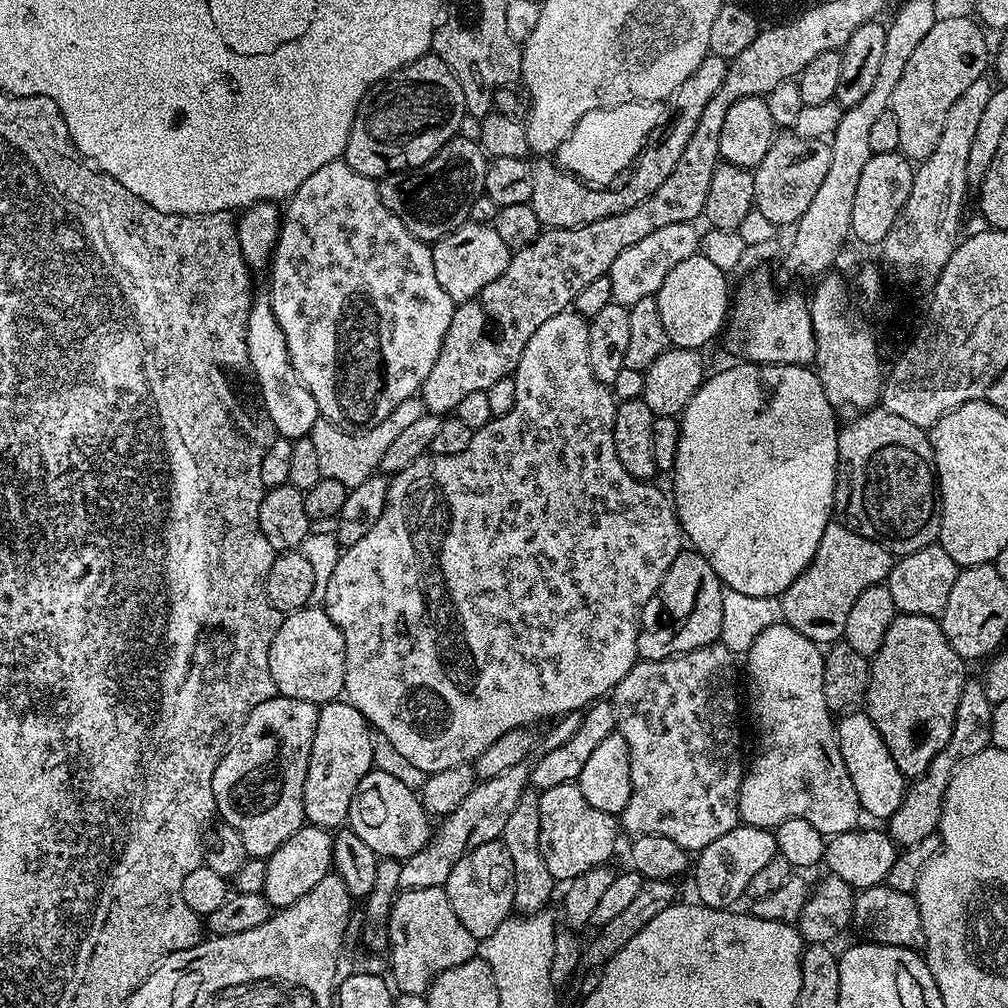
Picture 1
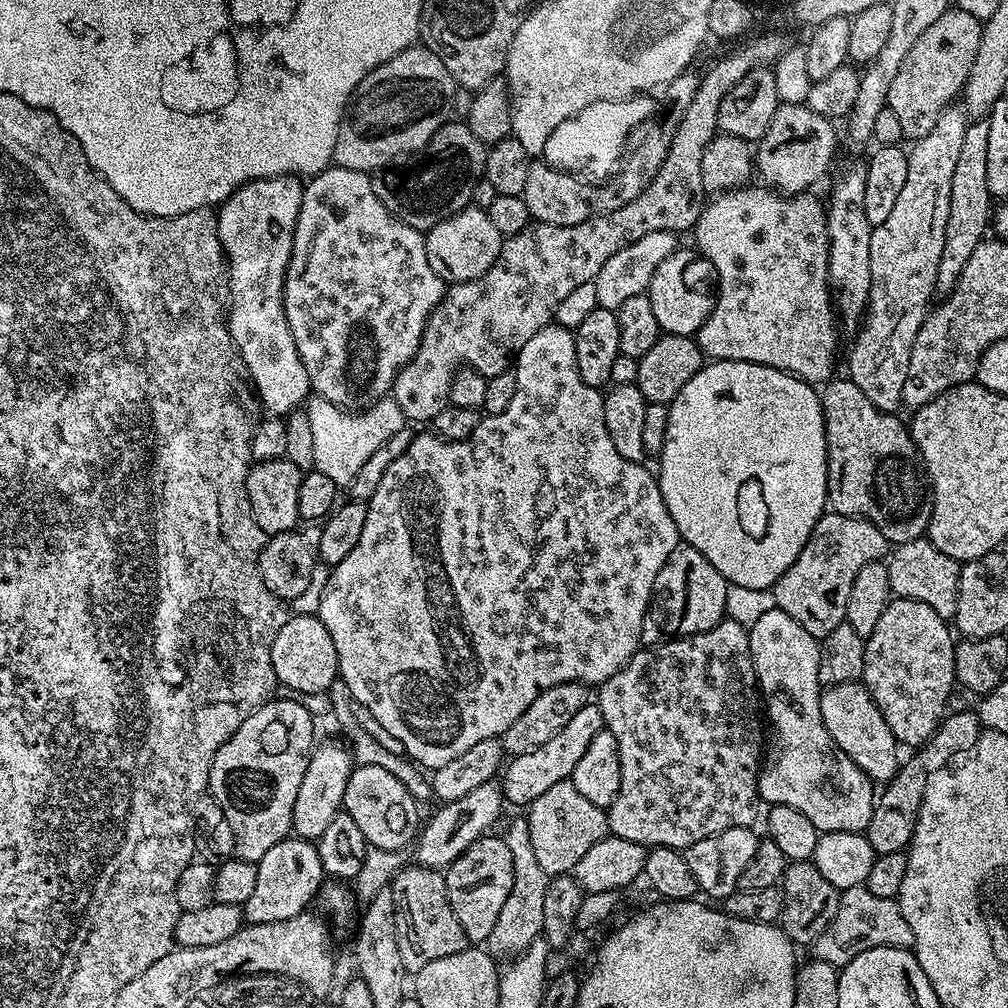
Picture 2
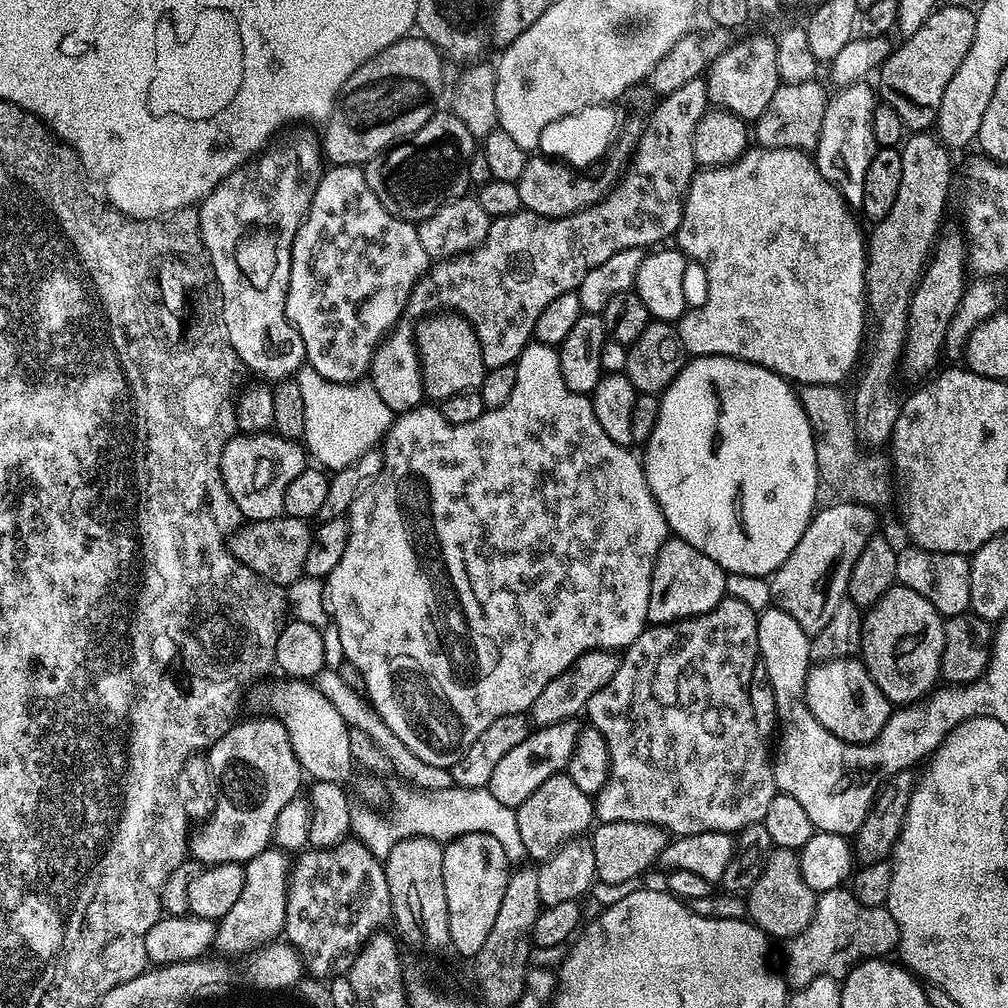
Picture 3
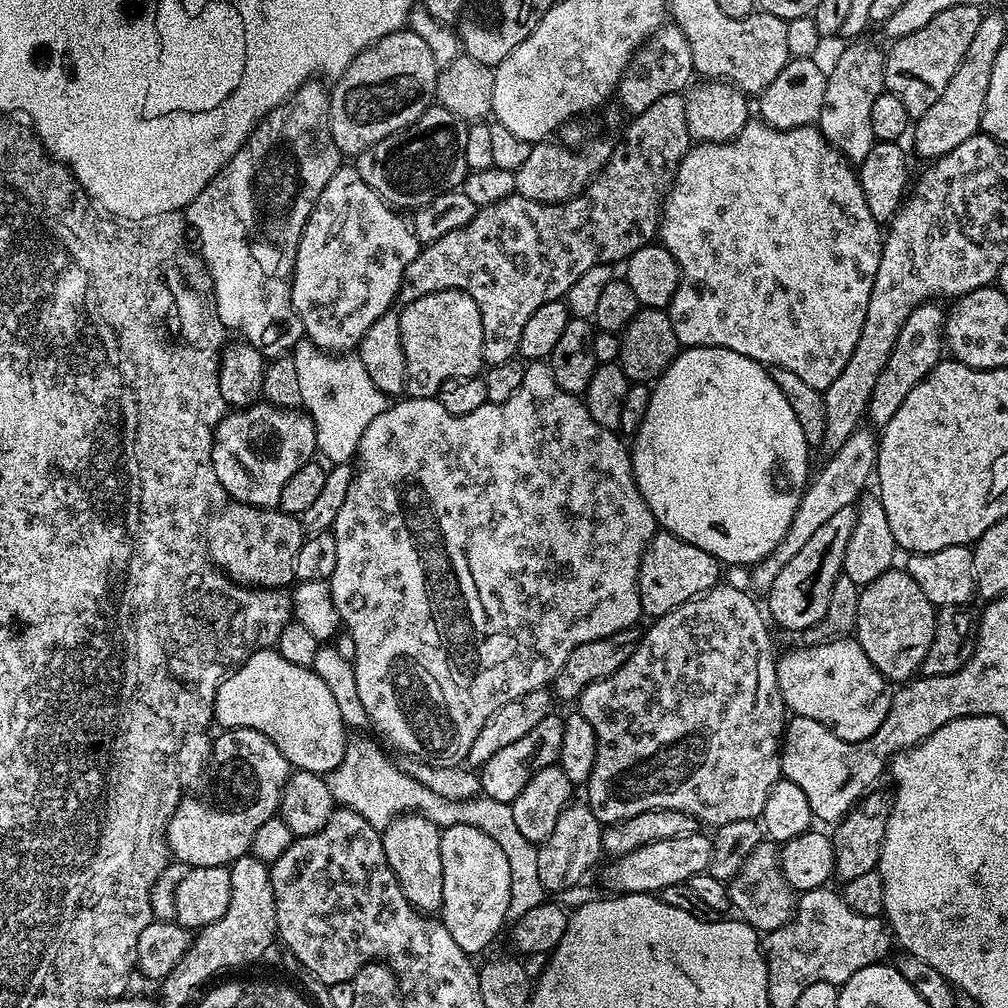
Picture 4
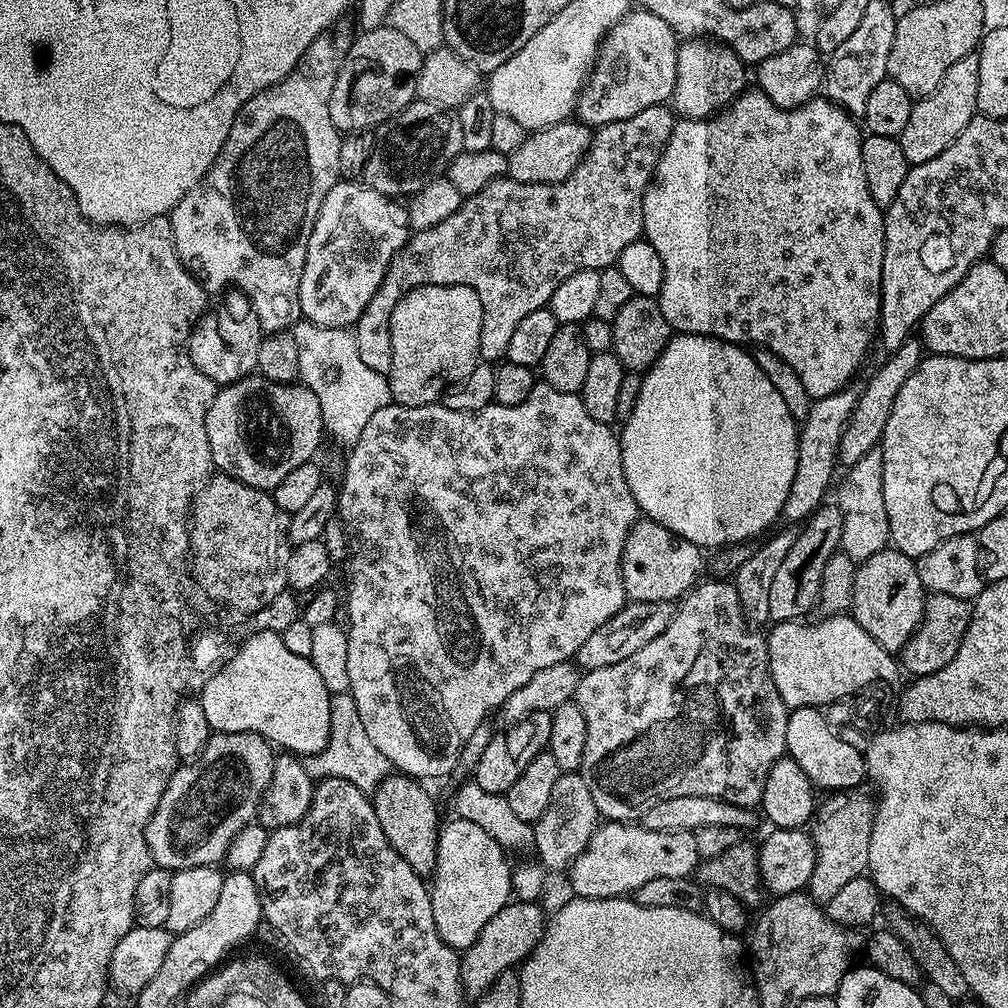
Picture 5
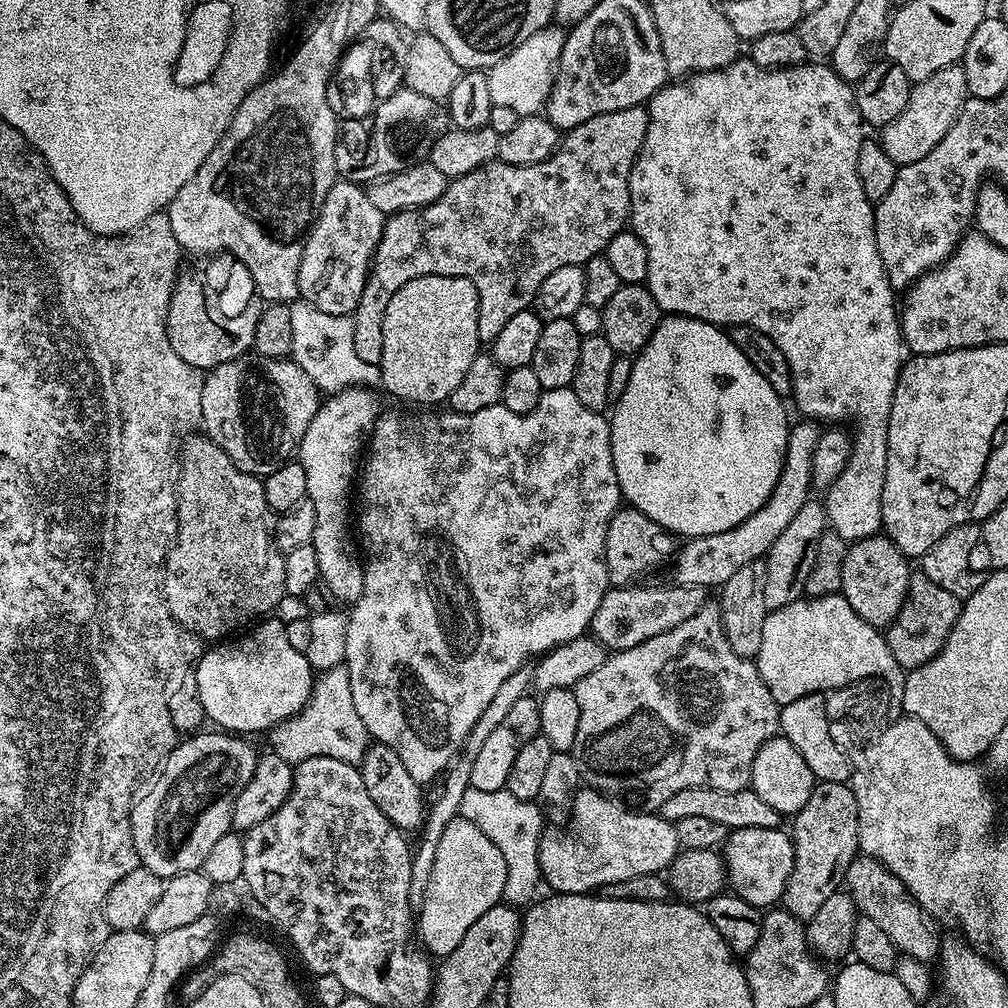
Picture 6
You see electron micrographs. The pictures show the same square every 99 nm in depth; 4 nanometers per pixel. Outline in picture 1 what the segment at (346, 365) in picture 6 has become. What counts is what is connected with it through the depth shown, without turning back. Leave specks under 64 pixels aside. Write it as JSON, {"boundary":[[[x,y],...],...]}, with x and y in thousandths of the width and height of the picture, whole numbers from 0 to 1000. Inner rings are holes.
{"boundary":[[[411,392],[403,395],[403,399],[397,400],[391,411],[387,411],[387,415],[356,431],[344,424],[331,421],[328,417],[320,415],[314,417],[308,434],[312,438],[313,448],[315,449],[320,474],[331,474],[331,478],[339,478],[345,485],[363,478],[363,474],[367,474],[376,465],[379,450],[383,450],[391,435],[395,435],[395,431],[399,431],[403,423],[407,423],[422,411],[421,398],[416,392]]]}

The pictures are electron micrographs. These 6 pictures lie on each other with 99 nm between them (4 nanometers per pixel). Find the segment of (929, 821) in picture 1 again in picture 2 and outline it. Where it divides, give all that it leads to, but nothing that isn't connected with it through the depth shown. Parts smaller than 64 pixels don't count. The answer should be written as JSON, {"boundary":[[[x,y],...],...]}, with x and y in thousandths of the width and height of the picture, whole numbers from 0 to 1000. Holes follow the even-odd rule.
{"boundary":[[[941,705],[929,721],[929,727],[925,732],[913,739],[904,747],[901,755],[896,755],[895,760],[890,761],[889,771],[876,779],[874,788],[868,795],[865,811],[859,822],[859,828],[863,839],[868,843],[870,849],[875,847],[887,847],[900,842],[905,835],[905,828],[911,815],[911,808],[915,800],[915,788],[919,788],[919,776],[927,764],[935,764],[946,748],[954,748],[954,744],[962,744],[966,736],[970,736],[974,719],[971,709],[964,706]]]}

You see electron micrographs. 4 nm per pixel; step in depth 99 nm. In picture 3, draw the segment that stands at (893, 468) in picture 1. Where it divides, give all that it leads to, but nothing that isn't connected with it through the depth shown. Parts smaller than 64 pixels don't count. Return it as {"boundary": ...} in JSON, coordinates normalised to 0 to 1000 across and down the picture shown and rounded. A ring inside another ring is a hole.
{"boundary":[[[796,381],[792,392],[800,415],[804,415],[804,427],[808,431],[808,454],[812,458],[814,481],[826,484],[832,495],[847,500],[858,500],[873,506],[876,500],[887,496],[887,465],[880,451],[869,446],[862,450],[855,443],[845,417],[845,402],[838,386],[827,381]]]}

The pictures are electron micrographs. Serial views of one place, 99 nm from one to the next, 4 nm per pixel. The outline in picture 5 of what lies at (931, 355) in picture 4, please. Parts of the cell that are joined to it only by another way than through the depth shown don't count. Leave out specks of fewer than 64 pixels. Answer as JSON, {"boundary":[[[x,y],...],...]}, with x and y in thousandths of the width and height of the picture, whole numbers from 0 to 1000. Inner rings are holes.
{"boundary":[[[903,335],[891,343],[891,347],[880,350],[877,362],[866,371],[861,377],[861,382],[853,385],[853,394],[835,427],[835,438],[831,456],[838,465],[845,464],[855,450],[863,450],[877,434],[879,419],[883,419],[883,407],[887,407],[887,395],[891,395],[891,387],[899,380],[899,375],[907,371],[907,367],[917,356],[919,346],[912,336]]]}

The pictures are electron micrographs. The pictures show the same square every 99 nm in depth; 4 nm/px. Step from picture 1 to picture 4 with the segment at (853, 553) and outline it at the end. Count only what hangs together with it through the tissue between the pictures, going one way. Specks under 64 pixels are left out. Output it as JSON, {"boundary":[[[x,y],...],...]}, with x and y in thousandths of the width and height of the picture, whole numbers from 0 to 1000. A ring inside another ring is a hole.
{"boundary":[[[848,503],[831,506],[831,510],[819,517],[804,533],[804,538],[800,538],[800,542],[796,542],[796,546],[792,546],[792,550],[788,550],[788,554],[784,554],[780,562],[776,562],[776,569],[768,573],[768,581],[760,588],[760,607],[767,620],[775,619],[776,622],[794,629],[817,612],[819,600],[823,598],[823,588],[827,585],[827,577],[837,566],[839,542],[843,538],[843,530],[847,530],[848,517]]]}

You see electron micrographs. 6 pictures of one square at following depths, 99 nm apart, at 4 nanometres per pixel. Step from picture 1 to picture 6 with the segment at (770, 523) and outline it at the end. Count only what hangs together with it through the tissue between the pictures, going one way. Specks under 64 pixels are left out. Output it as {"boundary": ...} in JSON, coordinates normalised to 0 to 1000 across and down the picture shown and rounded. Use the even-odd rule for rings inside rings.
{"boundary":[[[660,313],[645,339],[631,350],[625,379],[605,409],[605,442],[616,493],[671,534],[728,526],[764,494],[776,470],[784,424],[778,401],[717,324],[684,313]]]}

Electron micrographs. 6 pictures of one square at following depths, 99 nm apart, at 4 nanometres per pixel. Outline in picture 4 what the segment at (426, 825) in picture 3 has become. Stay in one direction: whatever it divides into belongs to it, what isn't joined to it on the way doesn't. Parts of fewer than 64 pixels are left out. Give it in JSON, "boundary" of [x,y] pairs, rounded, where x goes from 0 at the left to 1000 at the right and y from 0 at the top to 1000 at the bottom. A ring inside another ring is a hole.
{"boundary":[[[377,741],[373,746],[373,774],[369,774],[369,790],[349,790],[353,798],[365,798],[369,794],[369,802],[355,802],[353,807],[358,808],[368,818],[380,823],[393,810],[401,809],[403,806],[415,806],[419,810],[425,811],[427,815],[431,815],[438,823],[448,818],[473,819],[480,827],[486,827],[490,835],[498,842],[498,847],[506,860],[506,899],[503,900],[505,914],[516,912],[518,907],[530,902],[531,899],[541,896],[542,886],[538,879],[534,864],[534,839],[515,826],[514,819],[511,818],[510,806],[507,799],[498,796],[491,796],[482,789],[474,788],[471,792],[460,795],[445,795],[437,788],[428,786],[421,782],[415,774],[407,771],[401,766],[396,757],[390,756],[385,750],[385,746]]]}

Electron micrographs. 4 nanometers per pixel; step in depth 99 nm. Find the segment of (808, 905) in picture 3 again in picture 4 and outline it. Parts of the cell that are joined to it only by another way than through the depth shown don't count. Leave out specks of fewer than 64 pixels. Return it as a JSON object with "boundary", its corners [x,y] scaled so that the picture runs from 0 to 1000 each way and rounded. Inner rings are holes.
{"boundary":[[[761,831],[755,833],[748,847],[740,851],[740,859],[732,863],[729,871],[721,874],[721,879],[723,898],[734,904],[731,905],[733,912],[755,927],[772,923],[772,919],[780,919],[780,915],[784,915],[790,908],[792,889],[778,870],[771,834]]]}

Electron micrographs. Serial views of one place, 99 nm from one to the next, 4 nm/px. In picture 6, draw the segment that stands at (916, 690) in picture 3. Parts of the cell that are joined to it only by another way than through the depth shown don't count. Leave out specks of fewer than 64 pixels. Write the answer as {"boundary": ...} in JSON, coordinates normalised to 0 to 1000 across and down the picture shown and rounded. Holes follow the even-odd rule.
{"boundary":[[[870,530],[858,536],[847,536],[841,540],[839,558],[835,558],[835,581],[833,587],[847,601],[847,609],[863,621],[877,625],[891,613],[895,597],[901,588],[901,578],[906,564],[901,563],[902,553],[898,552],[882,532]]]}

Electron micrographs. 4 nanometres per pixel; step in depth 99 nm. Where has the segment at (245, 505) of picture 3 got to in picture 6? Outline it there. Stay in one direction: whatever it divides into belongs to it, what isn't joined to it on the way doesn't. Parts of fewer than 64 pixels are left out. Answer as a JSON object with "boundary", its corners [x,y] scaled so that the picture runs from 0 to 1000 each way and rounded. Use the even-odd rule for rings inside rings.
{"boundary":[[[243,351],[228,359],[220,359],[220,363],[209,366],[203,372],[200,425],[206,436],[224,446],[241,468],[261,474],[295,451],[294,432],[302,430],[304,423],[308,423],[308,415],[312,415],[318,400],[317,386],[293,357]],[[277,377],[278,401],[254,401],[257,397],[273,395]],[[273,429],[274,433],[270,433]]]}

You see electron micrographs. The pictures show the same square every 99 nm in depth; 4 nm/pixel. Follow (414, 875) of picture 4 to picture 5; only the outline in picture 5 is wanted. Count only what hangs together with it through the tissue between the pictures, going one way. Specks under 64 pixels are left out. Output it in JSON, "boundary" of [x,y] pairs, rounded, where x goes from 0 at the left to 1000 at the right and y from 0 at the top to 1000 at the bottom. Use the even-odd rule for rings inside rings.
{"boundary":[[[386,768],[373,781],[368,791],[371,804],[375,808],[375,815],[379,819],[379,827],[403,851],[407,863],[414,865],[416,869],[428,870],[433,863],[433,848],[435,839],[433,832],[437,830],[438,813],[433,808],[433,798],[429,790],[424,786],[418,775],[400,768]]]}

